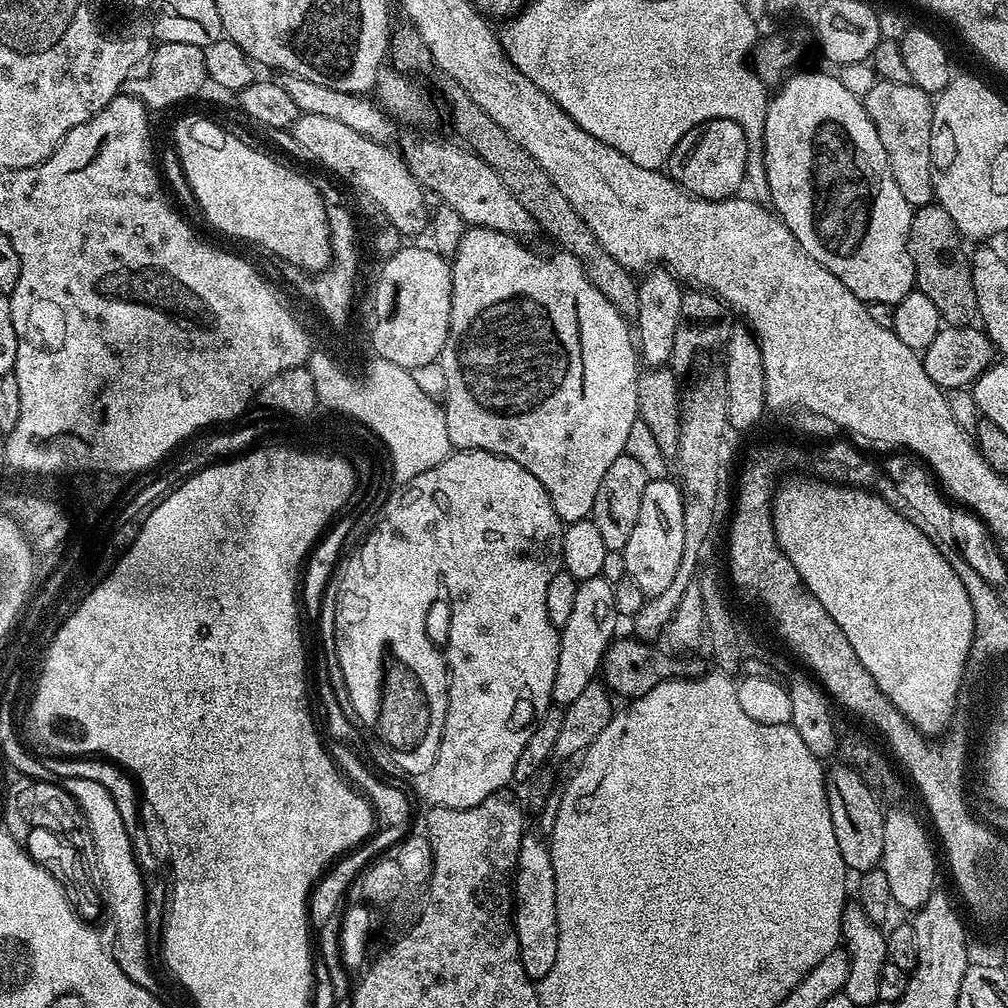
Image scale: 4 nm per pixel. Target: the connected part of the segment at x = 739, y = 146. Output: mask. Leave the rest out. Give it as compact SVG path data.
M729 120L702 122L698 126L694 126L694 130L690 130L690 134L682 134L678 146L674 146L666 165L667 175L671 176L681 188L701 200L727 200L735 197L739 193L736 191L739 190L740 184L742 188L745 183L747 171L748 139L742 126L738 126L738 122Z

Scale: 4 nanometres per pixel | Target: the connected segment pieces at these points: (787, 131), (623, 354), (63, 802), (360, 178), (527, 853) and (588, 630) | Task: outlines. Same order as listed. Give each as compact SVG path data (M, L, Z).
M793 71L779 85L780 93L769 99L766 110L764 165L771 207L798 238L802 250L830 270L846 290L868 304L886 302L894 306L914 291L916 282L914 262L908 253L914 209L894 182L882 138L878 138L863 99L850 94L839 75L800 71Z
M469 227L465 231L456 255L451 257L452 265L452 301L450 302L450 330L446 346L440 352L439 364L446 373L446 390L442 397L442 407L446 418L446 431L451 447L470 452L489 452L510 458L530 470L538 482L550 494L550 502L565 525L591 517L594 498L598 495L598 486L606 475L606 470L613 464L614 458L625 455L626 438L630 426L638 419L641 407L642 364L638 359L638 345L634 339L629 321L616 309L614 302L598 290L586 274L582 262L574 254L555 250L548 257L539 256L532 248L527 248L523 239L504 234L489 228Z
M29 776L16 778L4 796L3 831L9 832L14 839L21 842L37 828L50 830L63 838L68 836L67 832L76 832L70 837L71 843L78 846L81 853L91 853L92 842L88 839L88 823L84 820L82 810L74 802L74 798L70 798L70 794L66 794L66 790L60 788L59 783L52 781L51 784L50 780L35 780Z
M299 113L290 129L301 153L313 156L324 168L329 168L336 176L341 176L348 184L353 184L364 196L369 196L380 207L387 223L395 228L401 237L416 236L430 224L430 207L424 201L426 190L410 174L408 164L399 151L387 143L371 140L358 130L350 130L335 118L325 118L319 114Z
M526 834L520 843L514 873L514 923L520 943L522 970L534 982L550 974L554 958L558 958L558 910L554 886L554 862L543 839Z
M603 575L578 583L578 595L574 598L574 607L566 626L559 629L560 649L558 650L558 670L554 674L552 704L567 706L586 690L588 684L597 679L604 663L608 645L617 635L618 617L614 606L613 581L604 580Z

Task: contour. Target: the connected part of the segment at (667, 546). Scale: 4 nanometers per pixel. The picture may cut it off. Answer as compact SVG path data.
M675 479L649 480L646 490L642 494L642 506L638 509L638 523L630 533L630 542L626 542L622 553L624 559L623 571L638 587L644 591L645 597L657 596L670 586L674 574L678 574L678 566L683 558L683 498L679 483Z

